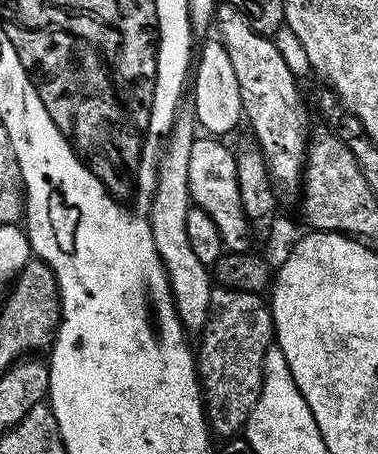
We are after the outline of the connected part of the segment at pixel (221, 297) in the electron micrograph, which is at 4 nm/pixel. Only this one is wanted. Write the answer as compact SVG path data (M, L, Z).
M217 285L210 296L208 322L199 338L200 350L198 346L198 353L195 355L196 372L200 379L204 414L208 418L211 433L216 436L219 434L228 434L224 436L239 435L248 422L254 404L258 404L258 396L262 392L266 352L274 342L272 307L259 294L251 294L245 290L231 290L225 286Z

